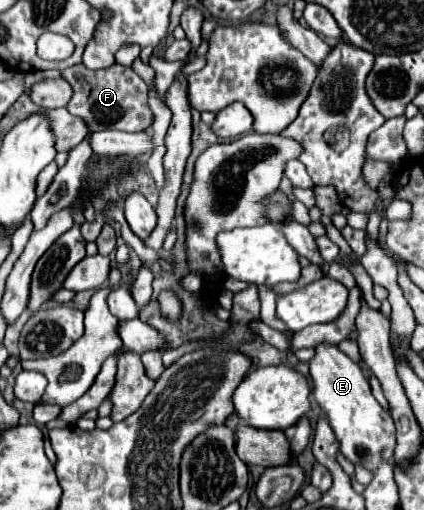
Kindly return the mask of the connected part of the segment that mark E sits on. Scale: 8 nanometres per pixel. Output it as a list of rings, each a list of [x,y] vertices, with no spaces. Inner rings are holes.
[[[320,344],[316,348],[316,356],[310,360],[310,376],[314,380],[314,396],[338,436],[340,452],[352,464],[360,464],[374,476],[380,470],[384,454],[388,452],[388,456],[394,456],[396,426],[390,412],[376,402],[360,368],[340,352],[338,346]]]

